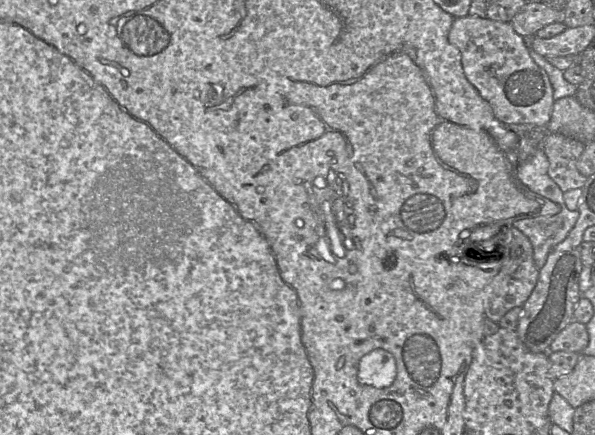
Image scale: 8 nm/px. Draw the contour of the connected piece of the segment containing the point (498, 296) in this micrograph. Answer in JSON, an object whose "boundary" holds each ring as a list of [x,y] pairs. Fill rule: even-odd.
{"boundary":[[[515,227],[504,229],[499,235],[501,239],[505,239],[505,242],[509,239],[509,260],[490,281],[486,289],[484,307],[485,316],[496,323],[509,310],[524,305],[536,286],[539,276],[539,269],[534,262],[533,247],[528,237]]]}

